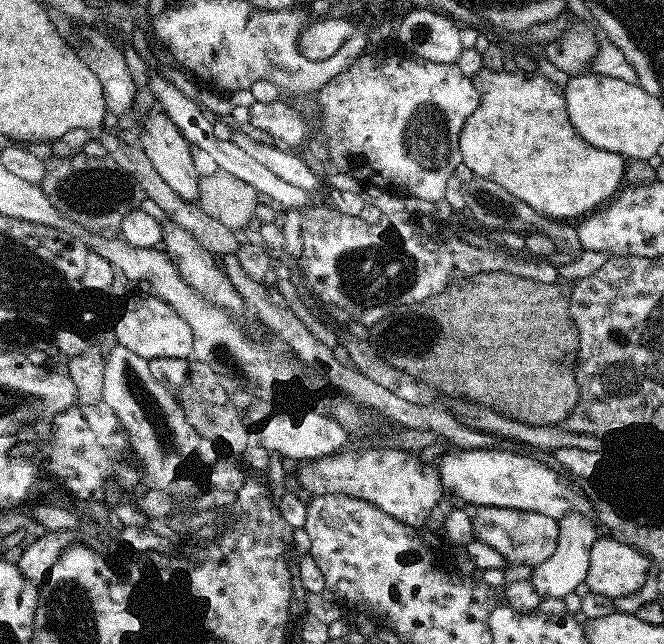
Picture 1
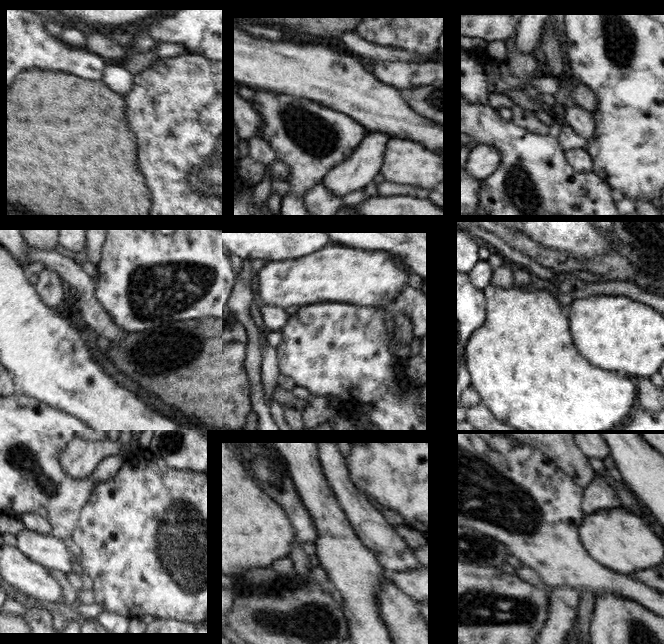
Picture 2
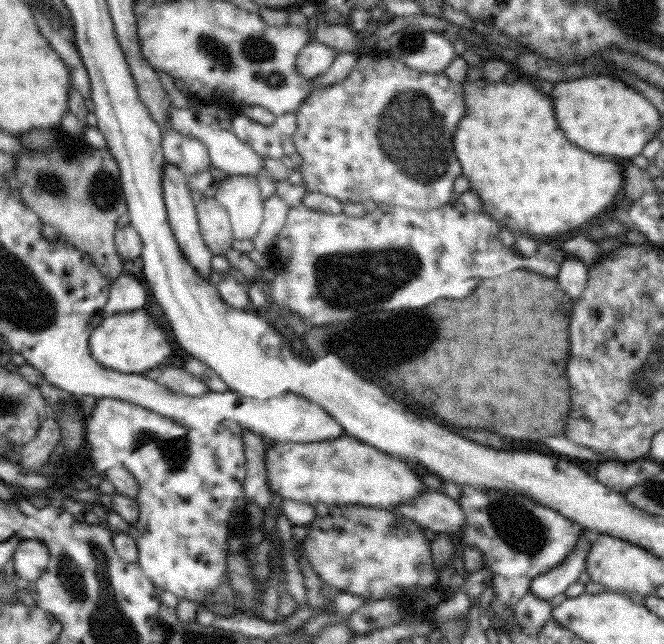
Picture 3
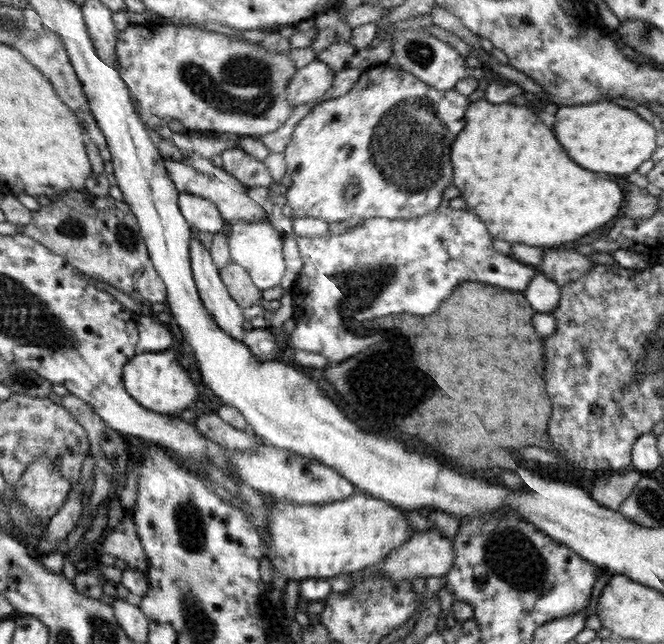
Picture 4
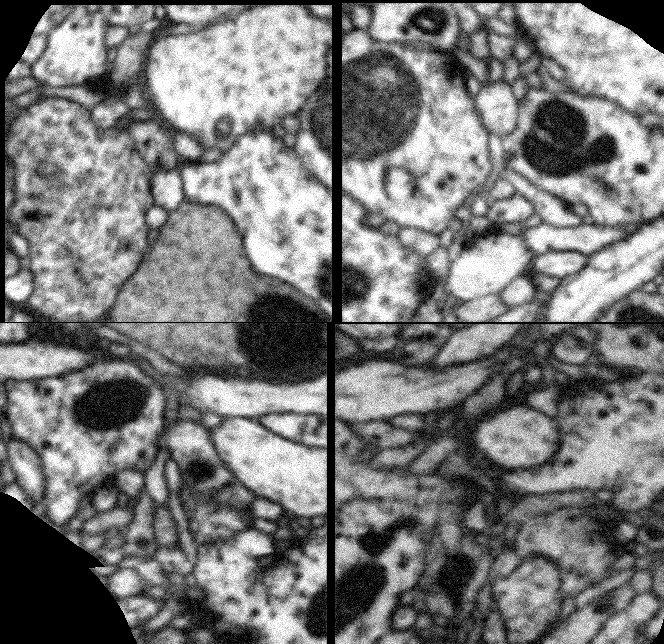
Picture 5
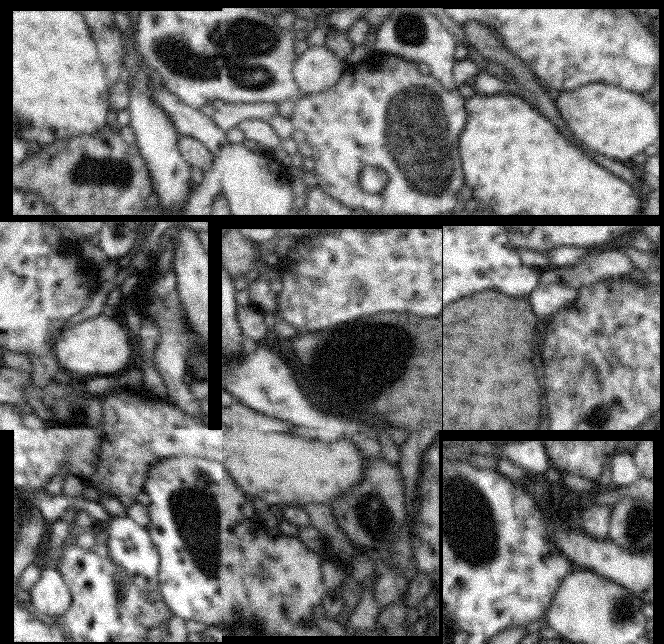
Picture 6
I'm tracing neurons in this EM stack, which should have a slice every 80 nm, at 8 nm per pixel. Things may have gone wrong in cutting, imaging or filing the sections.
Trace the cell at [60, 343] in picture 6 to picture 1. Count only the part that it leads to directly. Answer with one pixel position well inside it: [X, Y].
[147, 326]

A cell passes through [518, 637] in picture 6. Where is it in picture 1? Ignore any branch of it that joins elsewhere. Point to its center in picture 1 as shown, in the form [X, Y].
[567, 568]

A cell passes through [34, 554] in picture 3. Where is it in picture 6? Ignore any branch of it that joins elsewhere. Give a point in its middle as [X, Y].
[52, 598]

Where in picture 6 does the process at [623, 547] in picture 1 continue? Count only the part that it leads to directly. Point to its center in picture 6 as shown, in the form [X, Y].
[585, 609]

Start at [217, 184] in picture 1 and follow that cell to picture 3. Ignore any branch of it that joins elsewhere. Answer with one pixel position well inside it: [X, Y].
[215, 225]

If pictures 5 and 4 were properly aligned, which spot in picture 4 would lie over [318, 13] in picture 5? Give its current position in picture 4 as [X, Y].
[492, 103]

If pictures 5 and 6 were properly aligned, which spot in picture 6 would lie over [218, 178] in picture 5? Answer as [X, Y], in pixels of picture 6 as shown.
[506, 265]

